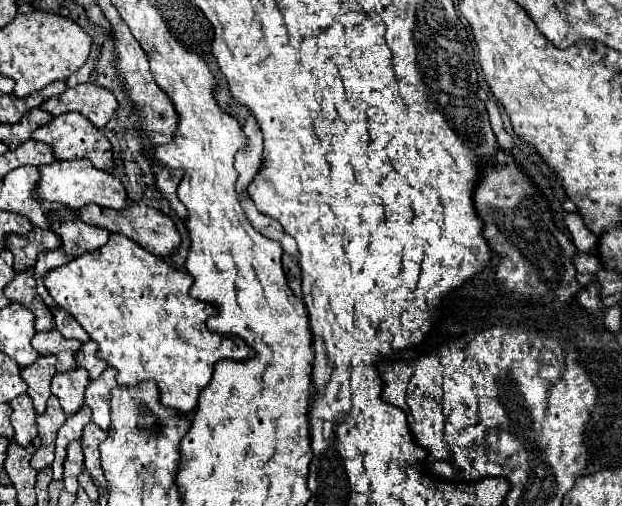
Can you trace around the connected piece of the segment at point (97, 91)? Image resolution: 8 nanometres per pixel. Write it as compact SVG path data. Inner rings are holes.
M85 83L73 89L67 89L63 95L51 97L41 105L43 111L51 115L61 115L67 111L79 111L95 127L103 129L117 109L117 99L103 87Z

